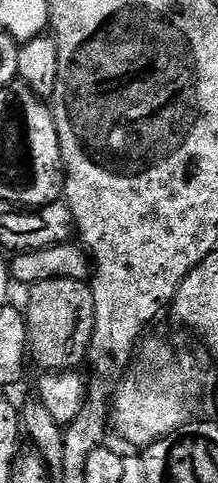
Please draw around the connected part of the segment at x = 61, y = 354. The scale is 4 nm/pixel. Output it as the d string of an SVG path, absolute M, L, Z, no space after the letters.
M55 278L54 280L42 280L34 284L27 291L28 310L26 309L26 321L28 324L28 345L30 347L31 361L36 361L41 371L50 370L76 370L85 365L88 349L92 343L94 332L94 296L88 282L78 280L66 280Z

